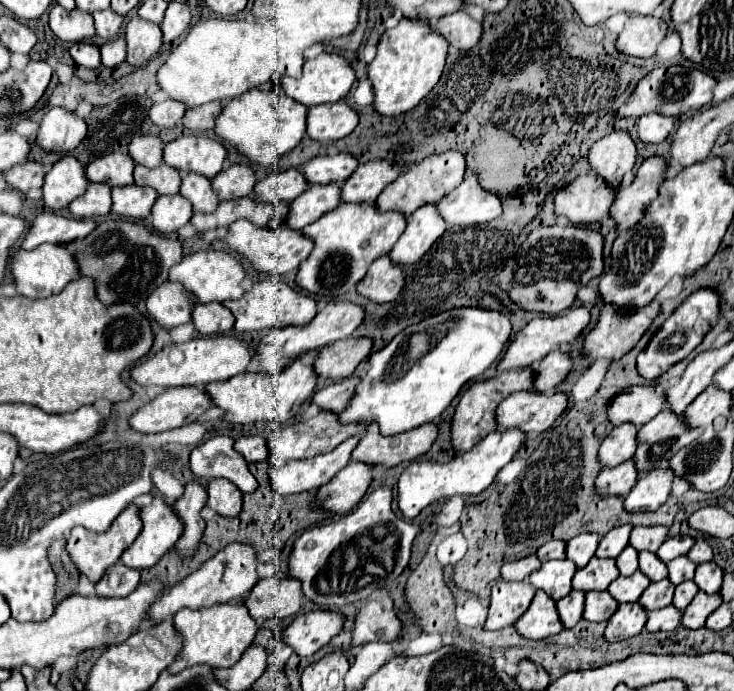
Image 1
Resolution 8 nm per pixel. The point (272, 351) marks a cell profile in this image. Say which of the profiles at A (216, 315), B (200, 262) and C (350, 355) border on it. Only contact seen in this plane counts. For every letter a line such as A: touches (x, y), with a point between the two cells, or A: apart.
A: apart
B: apart
C: touches (336, 340)

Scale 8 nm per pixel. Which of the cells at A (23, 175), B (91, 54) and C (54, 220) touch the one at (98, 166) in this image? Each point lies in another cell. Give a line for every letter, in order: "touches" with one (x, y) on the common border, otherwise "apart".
A: apart
B: apart
C: apart

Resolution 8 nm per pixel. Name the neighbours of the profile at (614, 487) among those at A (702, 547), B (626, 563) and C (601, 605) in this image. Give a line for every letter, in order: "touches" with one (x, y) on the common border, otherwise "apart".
A: apart
B: apart
C: apart

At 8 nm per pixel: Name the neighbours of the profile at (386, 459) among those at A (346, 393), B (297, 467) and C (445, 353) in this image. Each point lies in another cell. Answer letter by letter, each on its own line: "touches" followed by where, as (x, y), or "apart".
A: apart
B: touches (354, 448)
C: touches (398, 432)

